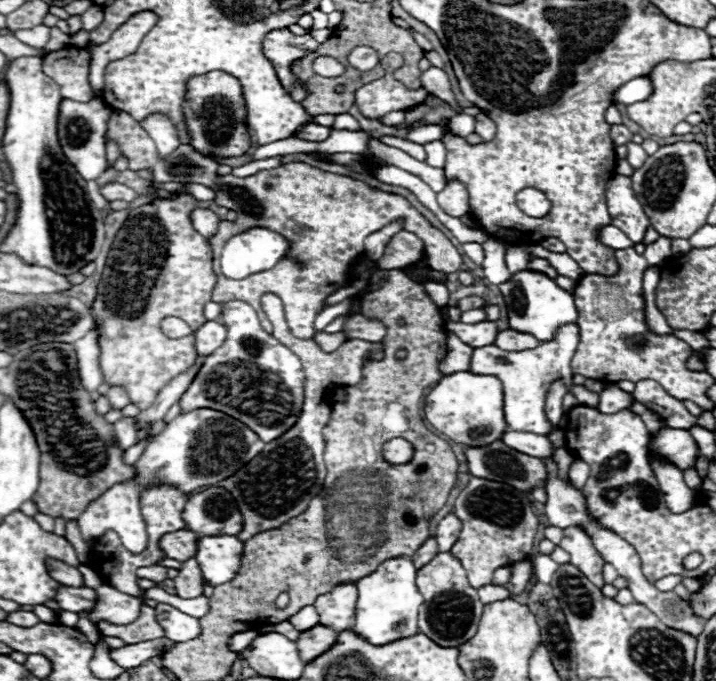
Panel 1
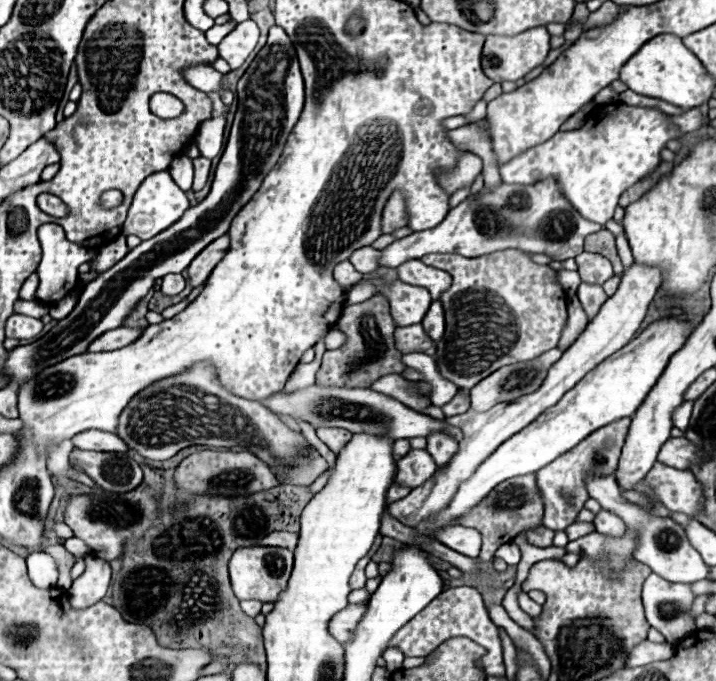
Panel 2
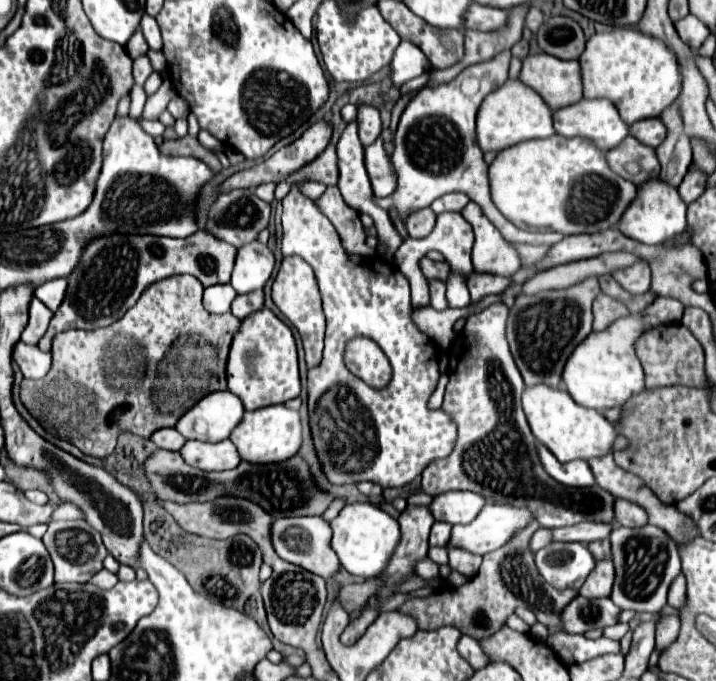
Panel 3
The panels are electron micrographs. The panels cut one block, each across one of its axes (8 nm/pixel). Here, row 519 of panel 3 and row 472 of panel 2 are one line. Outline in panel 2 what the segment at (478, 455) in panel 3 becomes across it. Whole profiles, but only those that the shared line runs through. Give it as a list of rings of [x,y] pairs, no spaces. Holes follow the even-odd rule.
[[[622,418],[622,422],[614,422],[610,426],[604,426],[602,430],[596,430],[588,438],[584,438],[578,446],[568,450],[566,454],[558,456],[554,462],[544,466],[536,472],[536,486],[544,500],[544,520],[542,524],[550,530],[566,530],[578,516],[578,512],[584,508],[584,502],[590,498],[584,478],[586,474],[592,476],[610,476],[616,472],[620,448],[624,446],[624,440],[628,436],[630,418]]]

